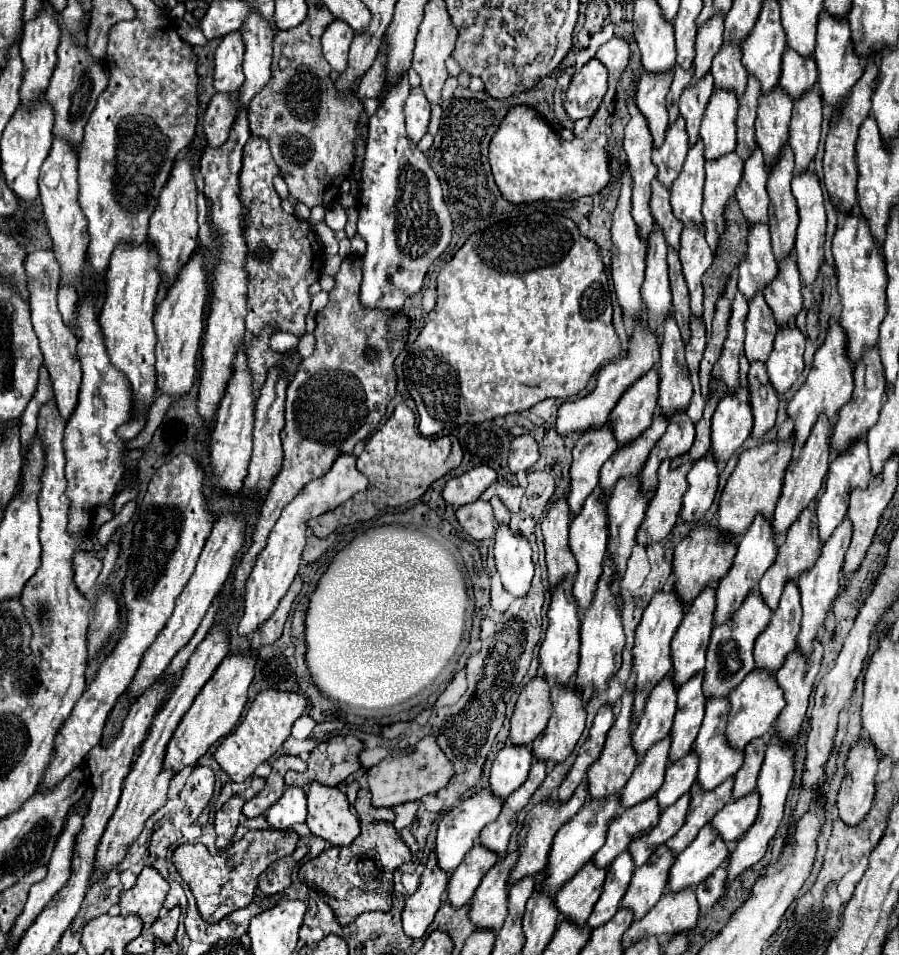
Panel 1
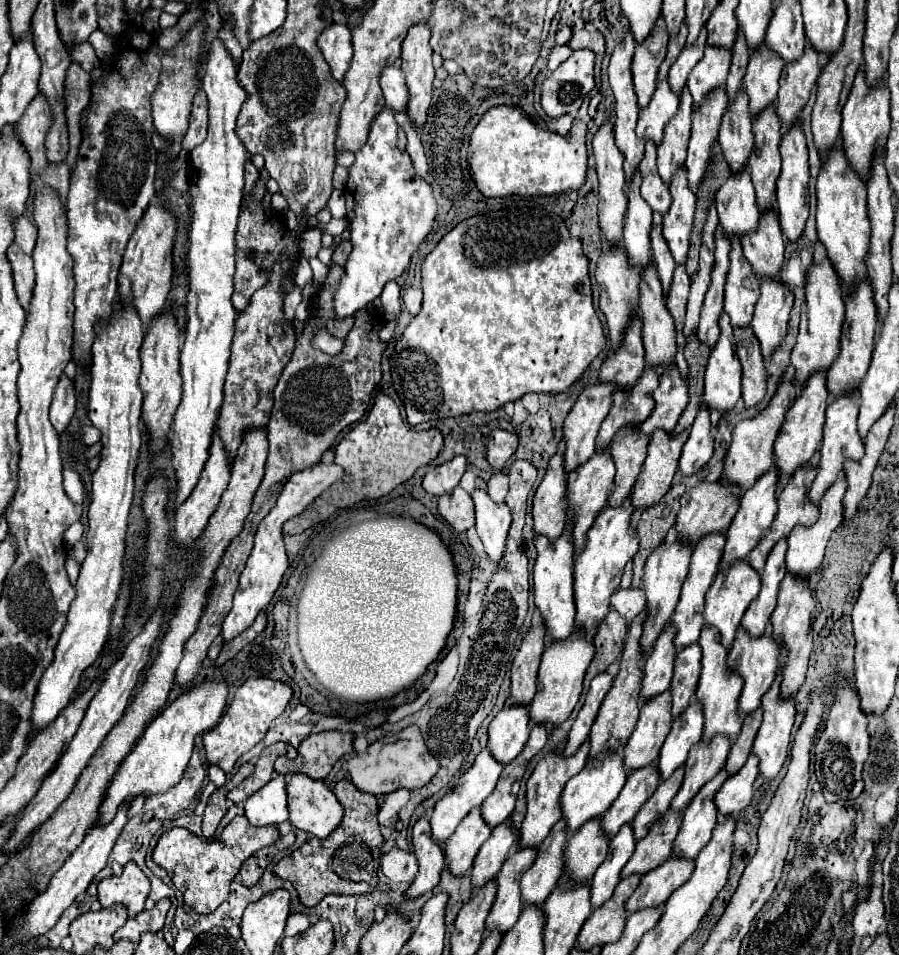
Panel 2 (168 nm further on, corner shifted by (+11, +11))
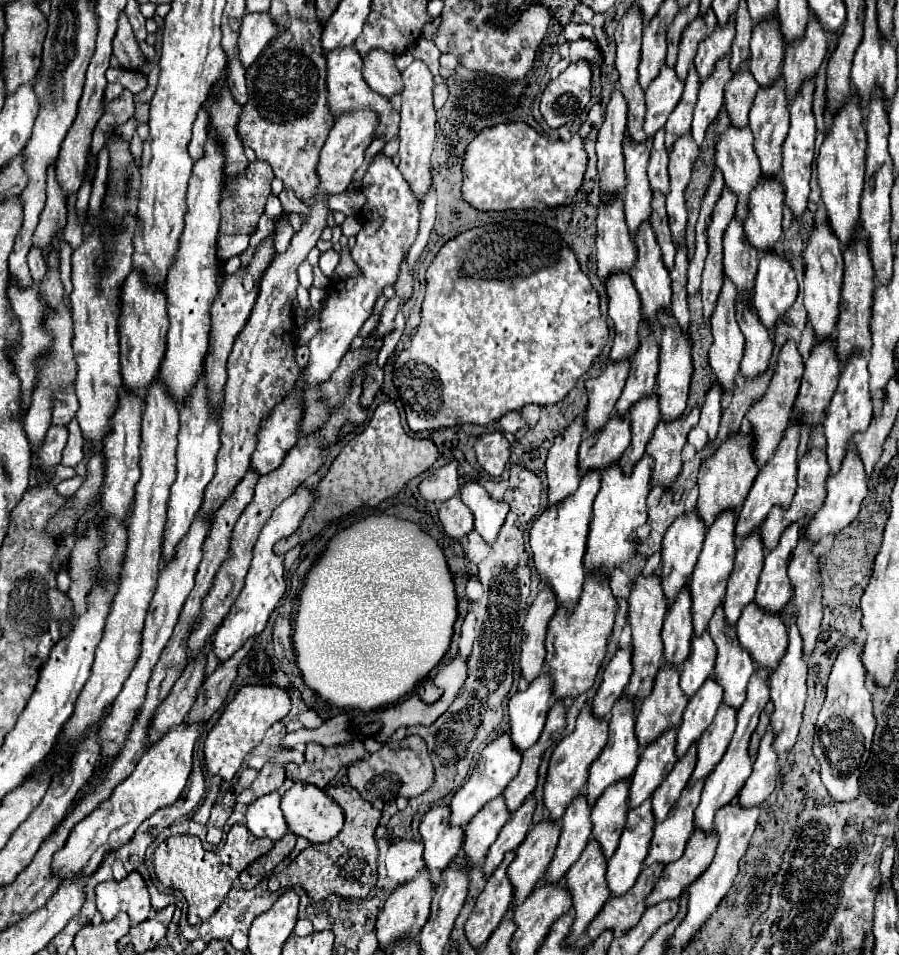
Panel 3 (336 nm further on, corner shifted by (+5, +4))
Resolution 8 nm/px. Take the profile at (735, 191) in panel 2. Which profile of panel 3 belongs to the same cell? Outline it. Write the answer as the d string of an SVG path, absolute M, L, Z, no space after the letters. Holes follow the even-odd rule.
M728 128L716 148L716 164L724 174L726 188L738 196L736 218L744 222L750 212L750 194L758 184L762 172L760 162L752 146L754 138L750 128Z

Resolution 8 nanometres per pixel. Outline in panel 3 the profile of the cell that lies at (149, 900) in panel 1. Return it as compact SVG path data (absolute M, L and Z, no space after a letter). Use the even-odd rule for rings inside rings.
M130 872L120 882L110 880L98 884L96 906L106 922L112 920L118 912L126 912L132 926L144 922L150 914L150 894L140 872Z

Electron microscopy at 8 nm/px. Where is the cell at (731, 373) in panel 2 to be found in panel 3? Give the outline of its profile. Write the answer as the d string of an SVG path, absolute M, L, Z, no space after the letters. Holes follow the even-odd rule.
M724 278L724 286L718 296L718 306L710 320L714 336L714 344L710 348L710 366L722 392L730 392L736 388L736 376L740 372L740 360L744 354L744 338L734 318L734 300L736 288L728 278Z

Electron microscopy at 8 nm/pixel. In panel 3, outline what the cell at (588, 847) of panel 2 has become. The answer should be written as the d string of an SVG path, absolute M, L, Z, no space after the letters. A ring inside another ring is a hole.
M618 782L610 786L592 808L592 838L600 844L606 860L610 860L618 848L618 840L626 824L628 784L630 782Z

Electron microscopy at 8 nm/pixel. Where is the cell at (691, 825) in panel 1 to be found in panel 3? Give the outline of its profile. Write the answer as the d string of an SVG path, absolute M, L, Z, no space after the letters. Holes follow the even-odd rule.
M722 704L718 708L718 714L712 726L706 730L706 734L702 734L698 742L698 762L696 762L696 768L692 772L688 786L692 786L698 780L708 778L714 766L722 760L734 730L736 730L736 710Z

